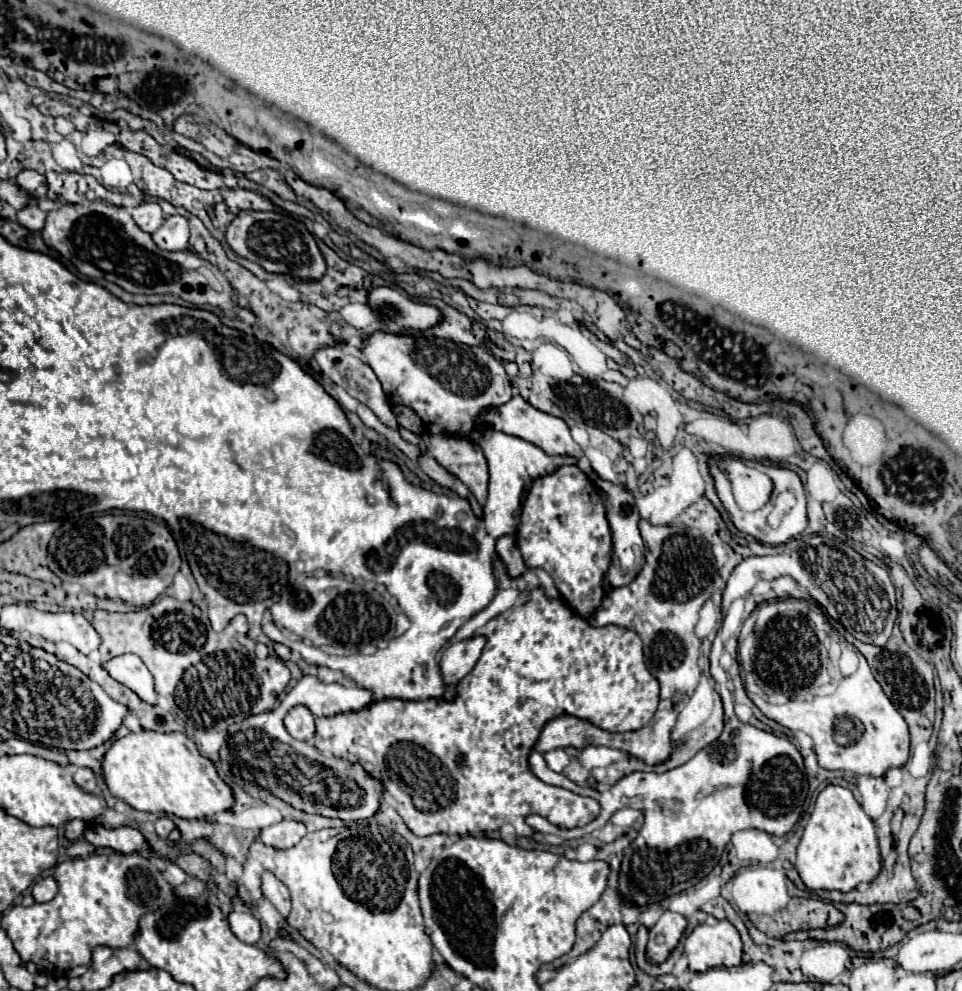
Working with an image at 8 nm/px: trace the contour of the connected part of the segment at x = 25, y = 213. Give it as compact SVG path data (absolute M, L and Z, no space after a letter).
M34 203L34 205L28 205L26 209L18 211L16 215L16 221L26 227L28 231L40 231L44 227L44 221L46 221L46 213Z

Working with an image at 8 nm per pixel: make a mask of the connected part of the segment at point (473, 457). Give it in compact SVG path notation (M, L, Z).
M424 433L422 441L426 451L452 475L456 475L476 497L480 505L486 503L488 491L488 465L482 449L464 437Z

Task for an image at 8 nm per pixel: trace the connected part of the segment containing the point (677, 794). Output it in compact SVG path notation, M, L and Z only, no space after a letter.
M716 639L712 643L712 651L710 651L710 673L712 673L712 679L716 681L716 689L724 703L724 731L712 743L712 749L698 751L688 763L674 767L666 773L630 773L628 777L618 781L610 791L600 793L592 787L576 785L562 773L556 775L552 769L548 769L542 753L532 751L532 755L530 755L530 767L538 779L542 779L544 783L554 783L558 787L570 789L580 795L594 797L600 803L600 815L588 823L588 825L594 825L590 831L604 827L606 821L612 817L612 813L618 809L632 807L632 809L644 811L644 823L642 823L642 829L636 839L636 843L640 843L640 845L636 845L636 847L638 847L638 855L642 855L642 859L646 859L646 861L634 863L634 867L622 867L620 869L622 879L618 879L618 893L630 905L644 907L644 905L660 903L662 899L666 899L670 895L676 895L676 893L686 891L688 887L694 887L700 879L704 879L718 865L724 847L728 845L732 833L736 833L738 829L760 829L770 835L782 837L792 829L792 825L798 821L798 817L802 813L804 797L808 793L808 779L806 779L804 761L802 761L800 751L788 739L782 739L782 737L776 737L762 729L756 729L748 723L742 723L736 717L734 705L732 705L732 693L726 687L728 677L726 677L726 671L718 663L720 655L722 655L722 641Z

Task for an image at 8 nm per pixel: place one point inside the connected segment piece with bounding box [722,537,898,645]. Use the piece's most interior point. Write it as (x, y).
(855, 591)

